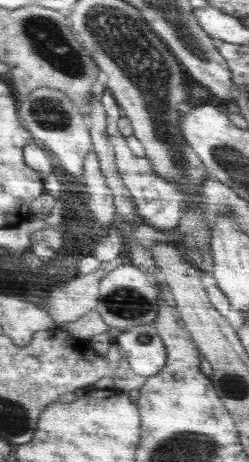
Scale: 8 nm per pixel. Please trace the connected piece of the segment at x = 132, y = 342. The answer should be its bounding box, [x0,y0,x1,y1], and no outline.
[113,323,166,380]

